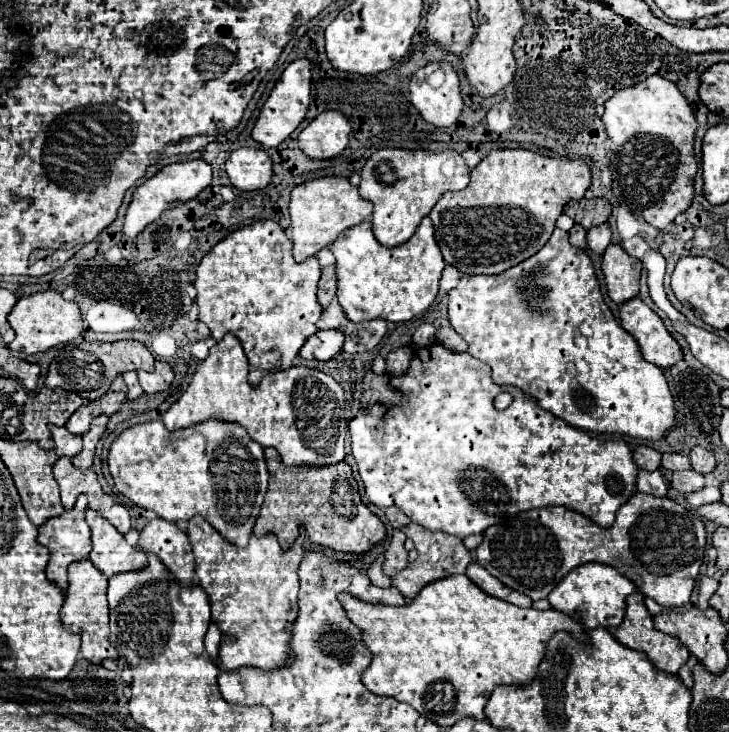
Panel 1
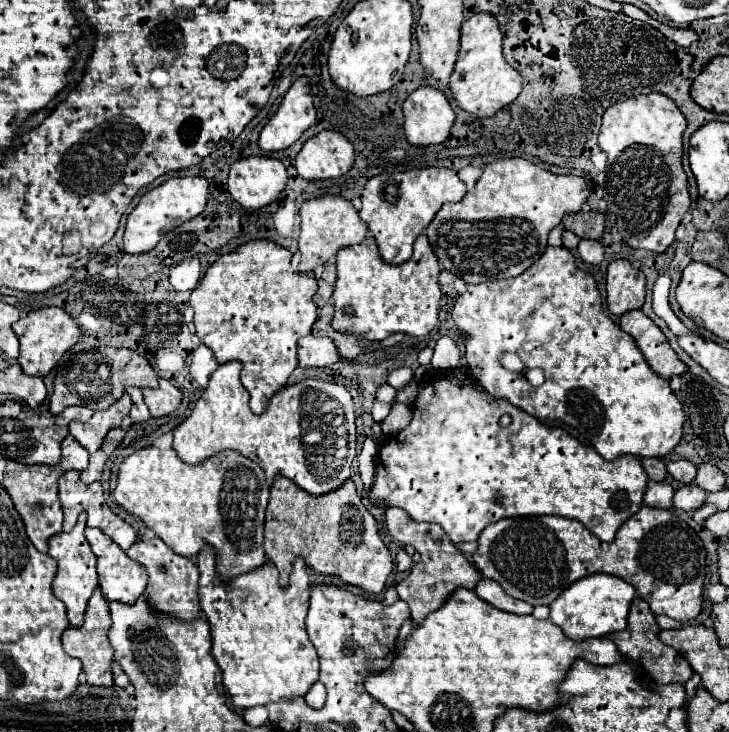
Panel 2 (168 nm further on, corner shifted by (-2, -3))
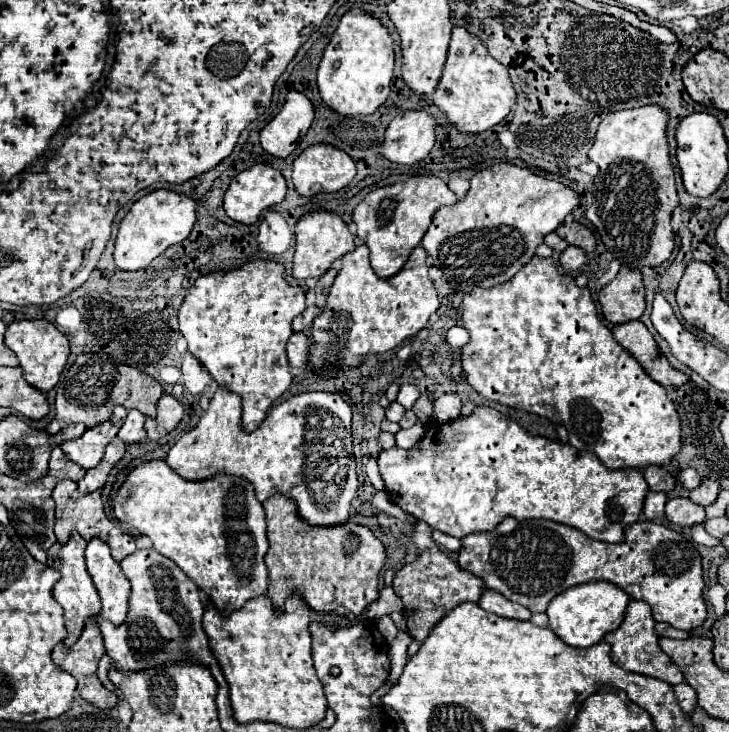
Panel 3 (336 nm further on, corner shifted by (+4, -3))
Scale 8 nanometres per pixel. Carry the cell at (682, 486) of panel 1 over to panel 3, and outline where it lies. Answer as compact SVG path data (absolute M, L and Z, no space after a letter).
M683 497L669 499L665 505L665 515L671 523L675 523L679 527L693 527L693 525L705 521L705 509Z

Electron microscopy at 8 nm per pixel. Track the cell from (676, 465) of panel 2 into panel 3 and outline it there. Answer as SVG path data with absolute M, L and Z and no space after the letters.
M683 469L679 473L679 483L685 487L685 489L695 489L701 485L701 475L695 471L695 469Z

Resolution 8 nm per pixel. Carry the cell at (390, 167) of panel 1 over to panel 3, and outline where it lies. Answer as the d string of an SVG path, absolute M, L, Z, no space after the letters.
M411 177L405 183L395 183L371 191L353 211L357 237L369 247L371 267L377 277L389 279L401 271L411 251L427 233L433 213L443 205L455 205L457 197L439 177Z

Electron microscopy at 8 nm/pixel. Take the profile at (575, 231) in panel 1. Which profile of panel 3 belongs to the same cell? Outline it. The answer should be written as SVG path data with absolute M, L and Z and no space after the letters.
M549 233L547 237L545 237L545 245L547 247L551 247L555 253L561 253L561 251L565 251L569 245L567 245L567 241L563 241L557 233Z

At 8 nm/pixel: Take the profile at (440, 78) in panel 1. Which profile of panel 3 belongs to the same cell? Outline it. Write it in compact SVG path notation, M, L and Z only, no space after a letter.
M403 111L385 129L383 155L391 163L423 161L435 143L435 119L427 111Z

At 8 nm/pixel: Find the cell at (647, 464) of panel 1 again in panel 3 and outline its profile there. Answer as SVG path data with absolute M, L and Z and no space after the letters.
M645 467L643 469L643 475L645 475L645 481L649 485L651 491L661 491L661 493L669 493L675 489L675 479L663 469L663 467Z

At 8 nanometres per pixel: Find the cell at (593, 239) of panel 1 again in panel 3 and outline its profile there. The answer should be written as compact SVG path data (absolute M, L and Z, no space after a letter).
M567 247L559 257L559 265L565 271L577 271L583 263L585 263L585 251L579 247Z

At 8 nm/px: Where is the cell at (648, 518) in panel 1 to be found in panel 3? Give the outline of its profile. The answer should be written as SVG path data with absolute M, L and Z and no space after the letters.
M507 517L503 523L497 525L493 531L485 533L473 533L461 539L459 559L457 563L483 579L487 589L493 589L507 597L509 601L521 603L529 607L533 613L545 613L547 603L559 595L561 591L589 583L589 581L609 581L617 587L621 587L631 599L641 599L651 605L653 619L669 623L675 629L691 631L707 619L707 605L703 599L703 569L701 569L701 555L697 553L695 545L687 541L681 533L675 533L673 529L653 523L653 521L639 521L633 523L625 531L625 543L599 543L597 539L587 537L583 531L577 531L567 525L559 525L555 521L545 519L525 519L517 521L513 517Z

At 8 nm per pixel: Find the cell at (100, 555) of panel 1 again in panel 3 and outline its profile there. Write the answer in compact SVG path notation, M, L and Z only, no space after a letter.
M91 539L87 543L85 557L87 557L87 571L103 603L101 617L109 619L113 625L121 625L129 609L129 595L131 595L129 581L119 569L119 563L111 557L109 545L103 543L101 539Z

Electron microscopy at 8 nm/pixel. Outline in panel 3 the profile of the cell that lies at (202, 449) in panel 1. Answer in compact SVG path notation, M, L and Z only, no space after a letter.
M149 461L133 469L127 481L115 495L113 513L117 521L135 527L141 535L153 541L153 549L177 563L177 567L207 593L211 603L221 615L241 609L249 599L267 593L267 567L263 555L267 551L267 525L263 505L257 503L253 485L247 479L231 477L225 473L207 481L183 481L165 461Z

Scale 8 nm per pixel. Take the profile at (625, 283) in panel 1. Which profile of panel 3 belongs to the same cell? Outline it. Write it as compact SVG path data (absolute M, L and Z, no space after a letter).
M621 267L617 277L601 289L599 303L603 317L613 325L639 319L645 311L645 291L641 273L637 269Z

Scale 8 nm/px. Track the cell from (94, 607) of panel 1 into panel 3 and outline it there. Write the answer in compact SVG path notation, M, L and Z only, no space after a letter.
M89 623L89 627L85 627L83 635L79 637L79 641L77 641L73 647L65 647L63 643L59 643L59 645L53 649L53 663L55 663L61 671L65 671L65 673L69 673L69 675L73 675L73 677L77 679L77 691L79 691L79 695L81 695L87 703L95 705L97 709L113 709L113 707L117 707L119 699L117 699L115 693L107 691L107 689L101 685L99 677L97 677L97 663L99 663L99 659L101 659L103 655L105 655L105 647L103 647L101 631L99 631L97 625Z

